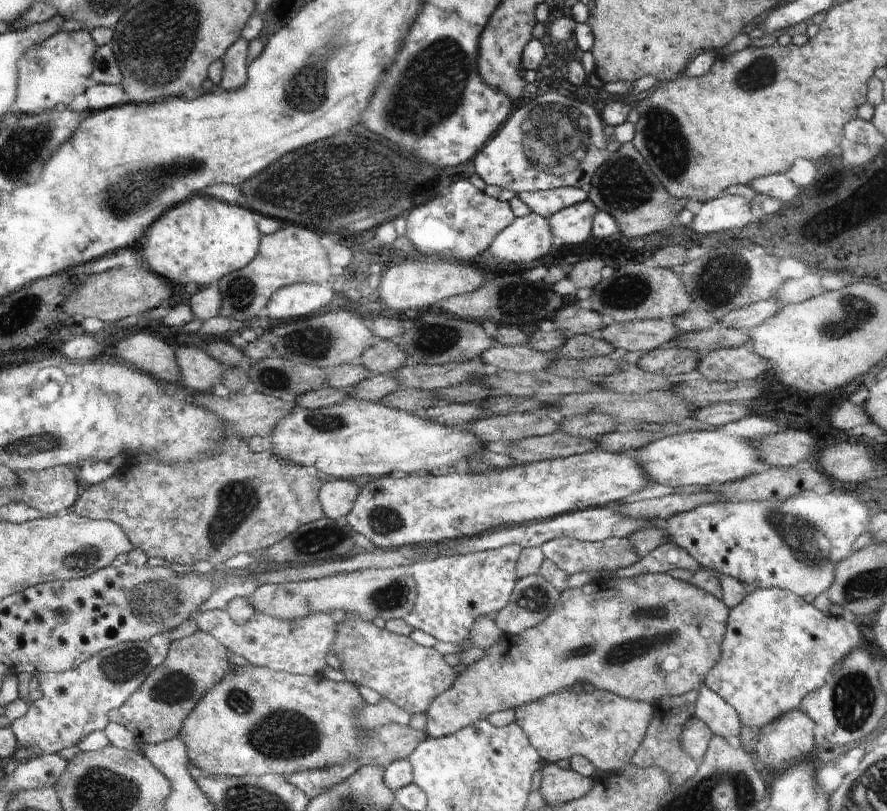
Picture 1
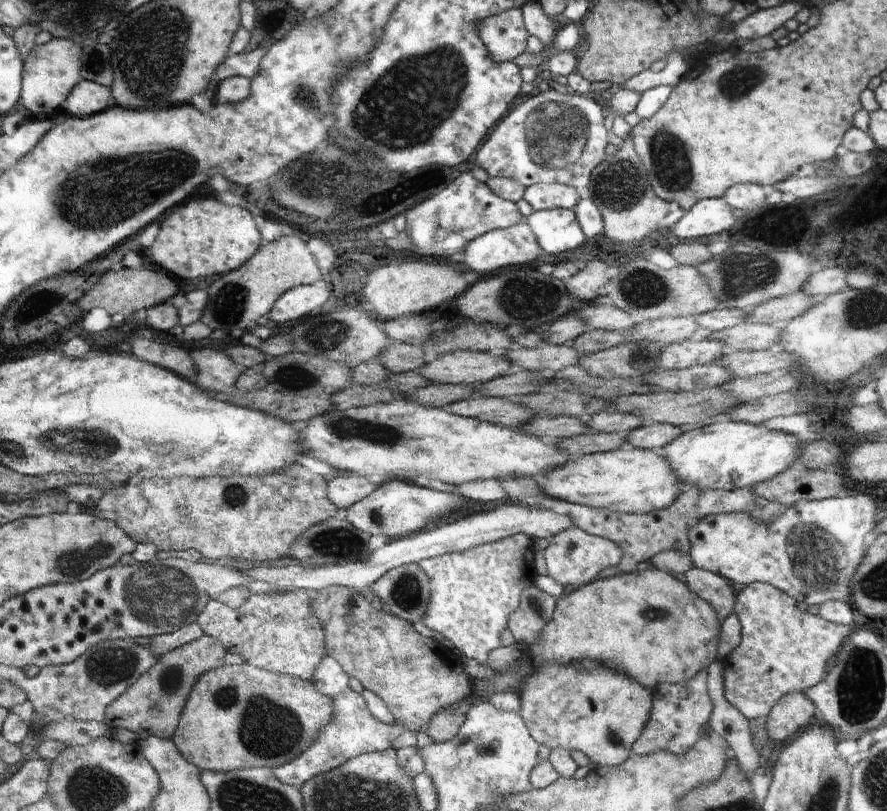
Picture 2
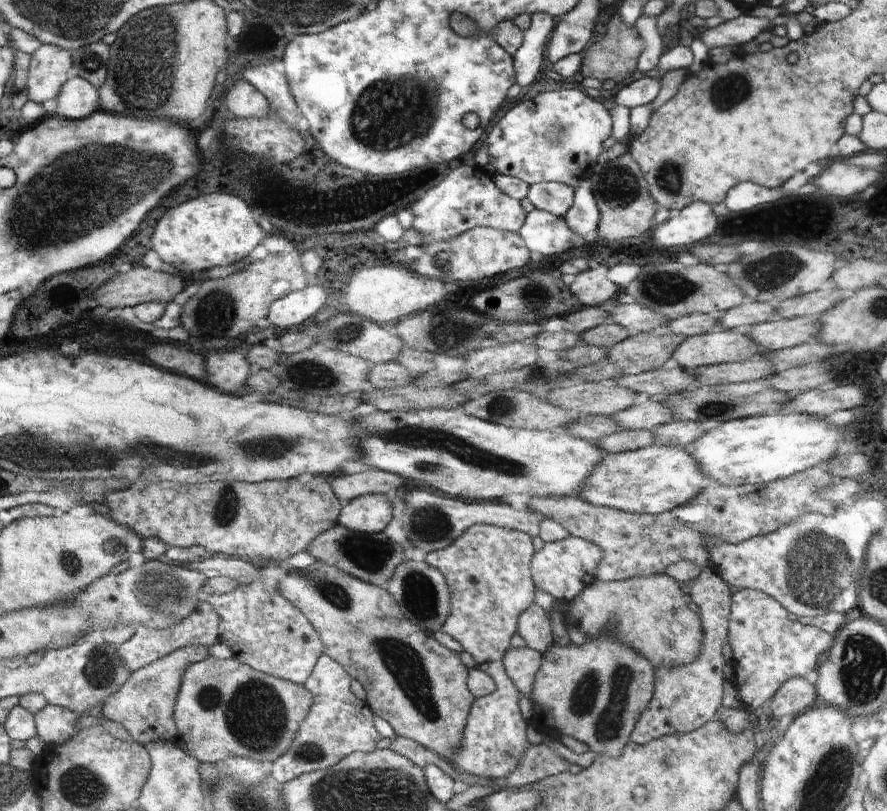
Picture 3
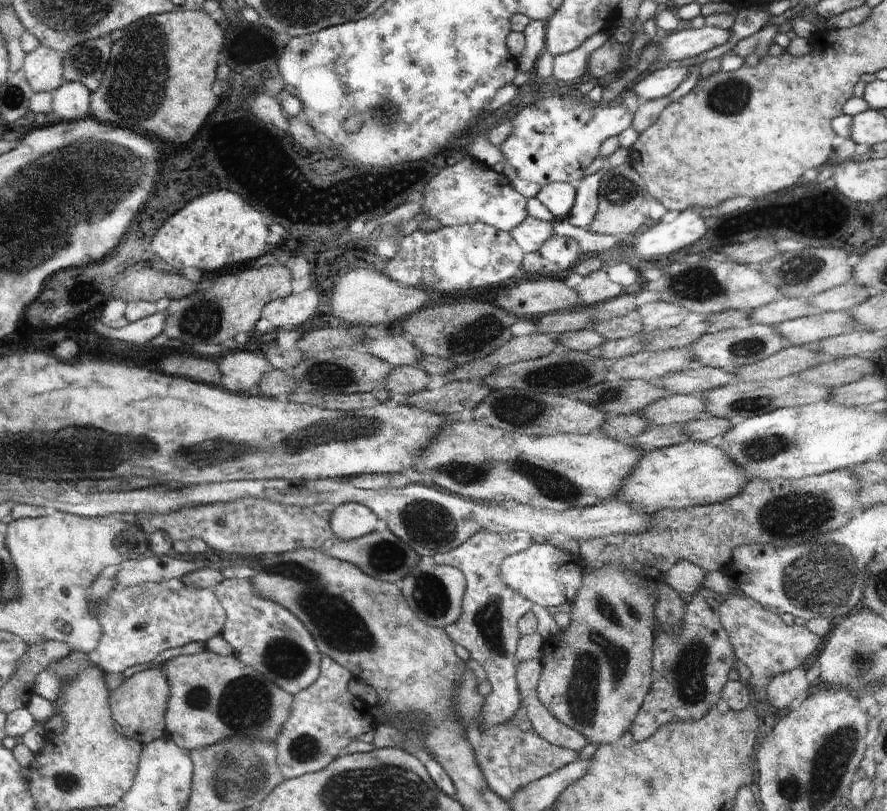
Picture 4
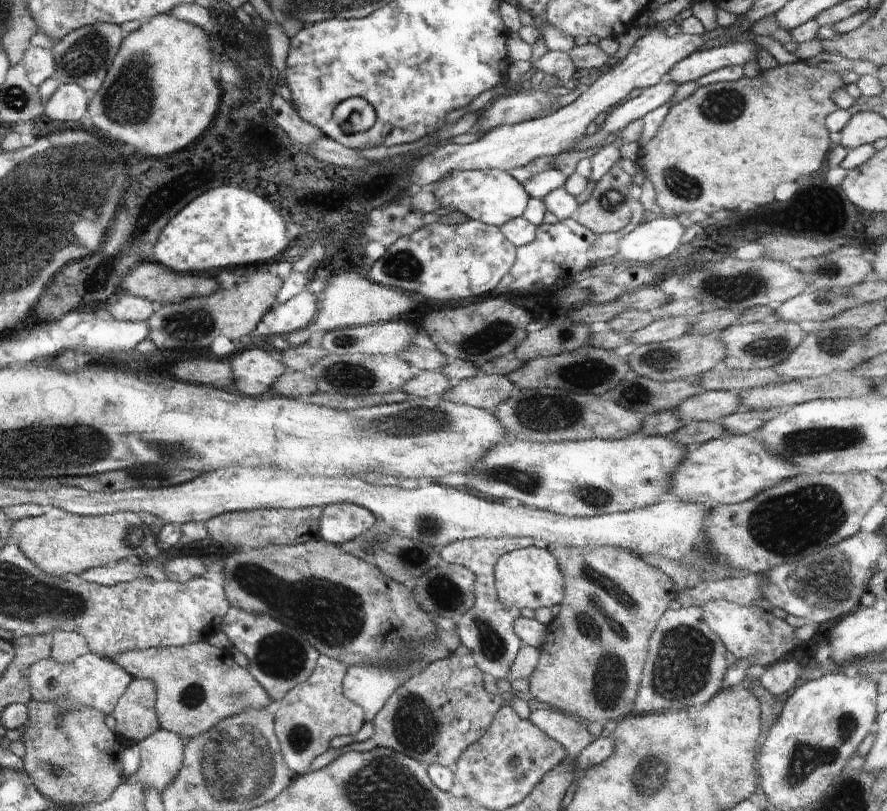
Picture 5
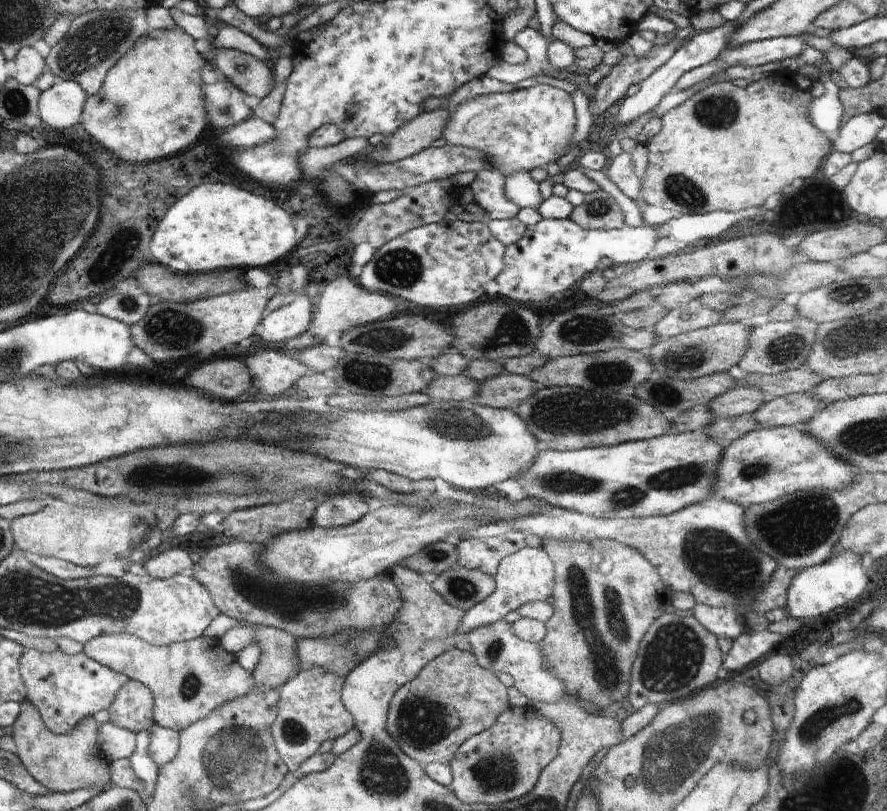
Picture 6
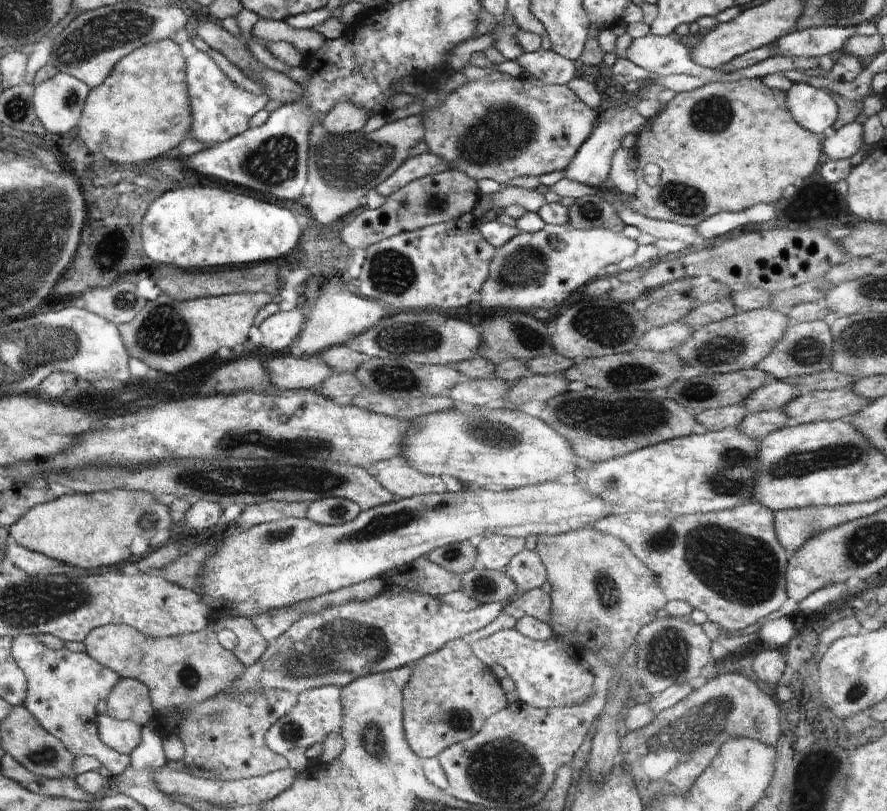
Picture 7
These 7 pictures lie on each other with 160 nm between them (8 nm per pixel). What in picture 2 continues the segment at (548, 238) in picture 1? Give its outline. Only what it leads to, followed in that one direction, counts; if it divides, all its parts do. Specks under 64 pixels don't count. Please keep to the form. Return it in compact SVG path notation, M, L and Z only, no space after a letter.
M524 220L516 226L512 226L512 228L506 230L495 229L487 234L482 234L479 238L474 238L469 246L464 246L462 252L452 257L452 262L456 262L456 264L464 262L464 266L468 266L468 268L472 268L480 274L490 274L490 272L500 270L500 268L519 267L522 264L534 262L540 254L544 254L544 252L538 246L537 239L534 238L529 224Z

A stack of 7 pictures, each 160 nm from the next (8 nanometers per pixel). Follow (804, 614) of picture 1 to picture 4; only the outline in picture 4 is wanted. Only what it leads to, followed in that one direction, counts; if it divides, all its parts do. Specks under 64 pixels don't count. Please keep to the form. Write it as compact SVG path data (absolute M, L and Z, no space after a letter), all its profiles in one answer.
M734 592L722 601L721 604L722 626L729 631L731 642L737 651L737 657L740 661L742 670L745 673L744 680L748 686L763 686L772 681L772 678L779 674L791 671L792 668L798 668L804 664L804 660L816 652L816 648L820 648L820 638L809 629L808 626L798 626L794 624L786 624L782 621L780 615L775 611L768 610L761 603L756 602L748 595Z

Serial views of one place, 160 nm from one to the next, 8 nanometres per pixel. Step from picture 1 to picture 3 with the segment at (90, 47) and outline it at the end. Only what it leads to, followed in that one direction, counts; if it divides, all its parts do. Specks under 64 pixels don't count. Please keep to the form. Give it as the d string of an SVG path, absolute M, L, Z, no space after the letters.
M41 43L31 54L27 76L30 101L45 103L54 100L69 80L73 70L71 51Z

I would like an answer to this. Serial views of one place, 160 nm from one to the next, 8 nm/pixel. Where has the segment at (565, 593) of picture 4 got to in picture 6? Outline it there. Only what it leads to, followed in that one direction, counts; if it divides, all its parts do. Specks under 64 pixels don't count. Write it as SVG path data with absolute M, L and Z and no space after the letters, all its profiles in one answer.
M522 547L516 553L509 554L498 565L496 578L496 590L484 601L473 605L472 609L465 611L459 624L459 634L463 637L468 631L478 627L492 624L502 620L508 612L518 610L522 605L532 601L546 601L553 591L555 583L555 570L542 548Z

